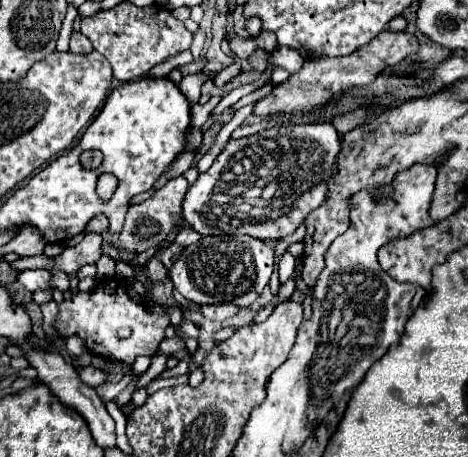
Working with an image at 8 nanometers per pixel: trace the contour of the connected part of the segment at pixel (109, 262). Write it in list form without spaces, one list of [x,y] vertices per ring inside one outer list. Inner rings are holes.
[[[103,255],[99,261],[97,261],[97,279],[107,279],[107,277],[113,277],[115,275],[115,261],[107,255]]]

